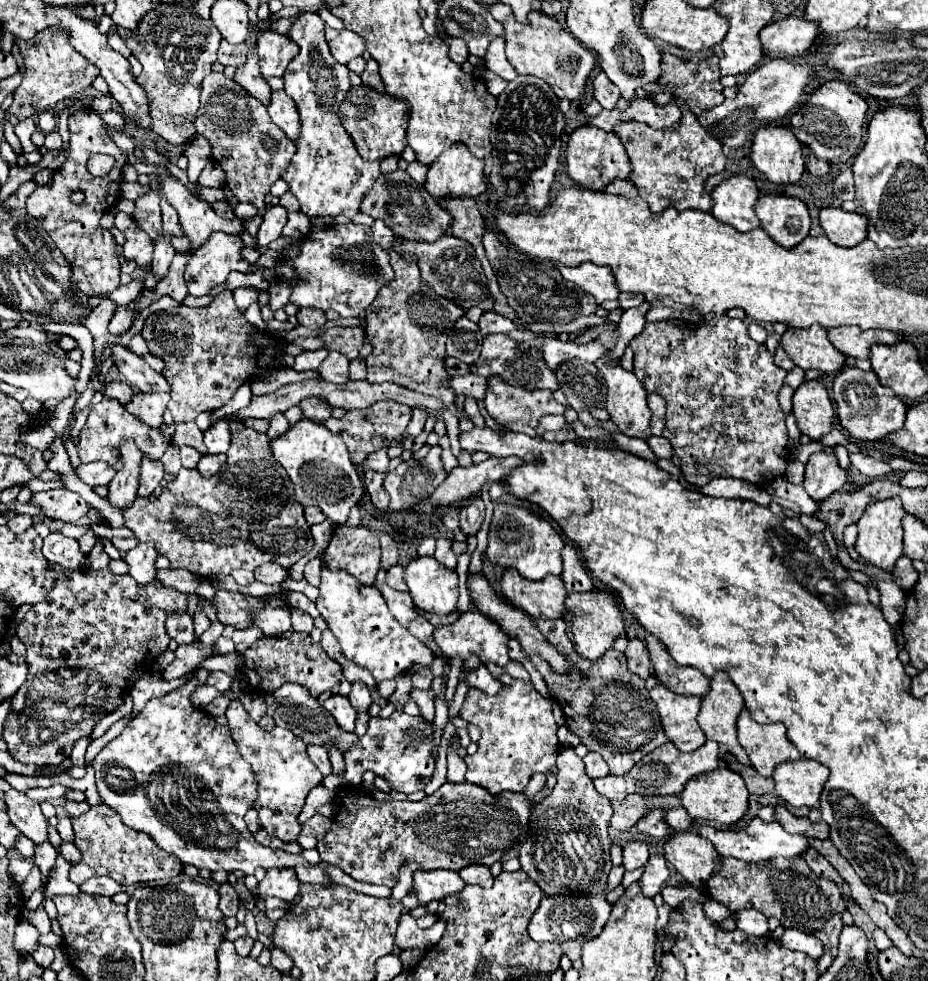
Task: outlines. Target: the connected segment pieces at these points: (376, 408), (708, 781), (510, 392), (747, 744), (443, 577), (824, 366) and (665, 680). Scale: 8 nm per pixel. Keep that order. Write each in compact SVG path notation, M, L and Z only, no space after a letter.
M378 401L378 403L370 405L368 409L346 411L346 415L342 419L330 417L324 421L324 427L328 427L334 435L340 435L344 439L354 465L364 465L364 461L370 453L390 447L394 443L394 439L406 431L406 427L410 423L410 413L412 413L412 409L408 405L400 405L396 401Z
M718 767L710 773L702 773L702 775L696 775L692 777L682 795L682 805L686 807L686 811L690 813L692 819L698 819L698 821L714 821L722 827L734 827L738 821L744 819L746 811L748 811L748 789L744 785L744 779L730 771L728 767Z
M488 377L488 391L484 397L486 403L486 411L492 419L496 419L498 423L526 423L528 427L536 429L540 419L544 415L564 415L566 407L560 405L554 397L552 391L528 391L524 387L512 387L510 383L504 383L500 377Z
M746 707L738 717L738 741L754 769L764 777L770 777L778 763L800 759L798 749L784 735L782 723L760 725L748 715Z
M434 557L410 561L406 567L406 583L416 607L422 611L448 615L456 609L458 575L442 563L436 563Z
M788 327L782 335L782 347L786 355L794 361L794 365L806 369L818 369L822 373L840 371L846 363L846 355L836 351L828 341L824 327L808 327L808 329L794 329Z
M646 635L644 641L650 653L650 661L654 665L656 679L664 687L672 689L674 693L696 695L696 697L704 697L708 693L710 679L702 671L696 671L696 667L676 665L672 655L668 655L666 647L654 635Z

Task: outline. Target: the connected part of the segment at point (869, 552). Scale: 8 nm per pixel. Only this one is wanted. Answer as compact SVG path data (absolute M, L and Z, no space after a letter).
M890 497L890 499L868 505L864 515L856 523L858 525L856 551L860 553L860 557L864 557L874 567L880 567L884 571L892 571L896 561L902 557L902 547L904 547L902 517L904 517L904 507L900 507L900 497Z

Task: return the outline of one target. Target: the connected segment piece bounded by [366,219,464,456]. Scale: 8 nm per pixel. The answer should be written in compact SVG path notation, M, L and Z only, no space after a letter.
M376 219L372 225L372 233L376 243L382 245L390 253L390 265L396 273L394 281L390 287L384 287L384 293L378 293L376 301L372 303L372 309L366 319L366 337L372 345L372 353L368 355L368 381L370 383L384 383L384 381L394 381L406 389L412 389L416 393L432 395L440 399L448 409L442 412L445 421L447 435L450 441L450 448L454 455L461 451L459 443L459 421L455 415L456 395L450 389L444 389L442 383L450 377L444 369L444 341L446 341L446 331L450 331L456 323L458 317L464 315L462 307L456 303L442 299L440 295L434 295L424 283L420 281L420 269L416 261L410 255L410 261L404 261L400 253L392 249L392 243L396 235L384 225L384 221Z

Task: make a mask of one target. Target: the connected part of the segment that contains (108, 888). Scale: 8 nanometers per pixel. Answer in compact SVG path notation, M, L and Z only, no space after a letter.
M94 877L94 879L88 879L88 881L80 883L80 891L112 897L112 895L124 891L124 887L120 887L114 879L108 879L108 877Z

